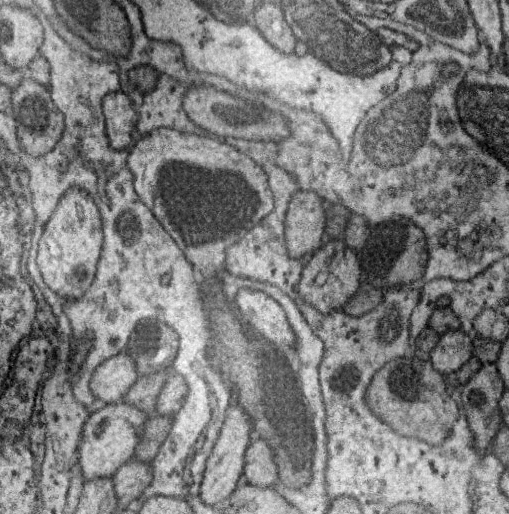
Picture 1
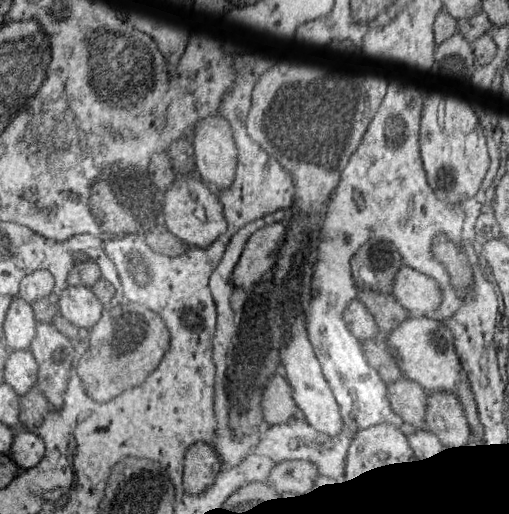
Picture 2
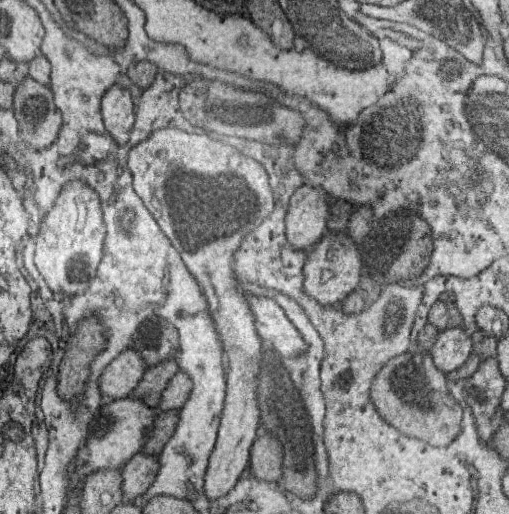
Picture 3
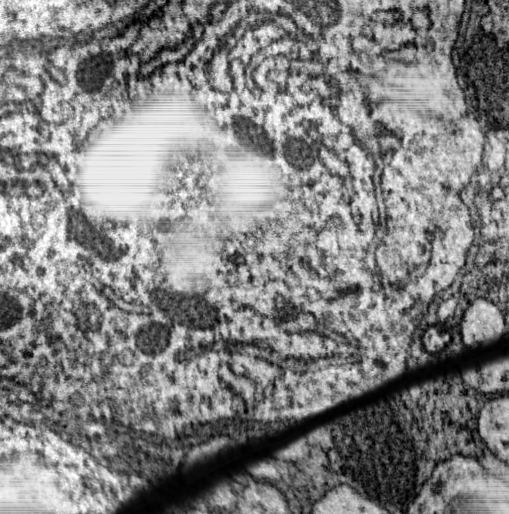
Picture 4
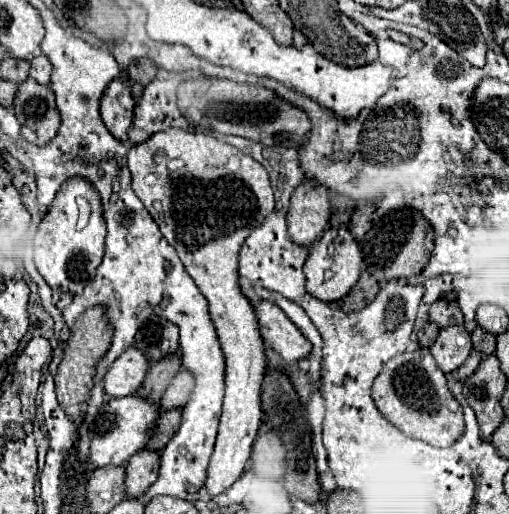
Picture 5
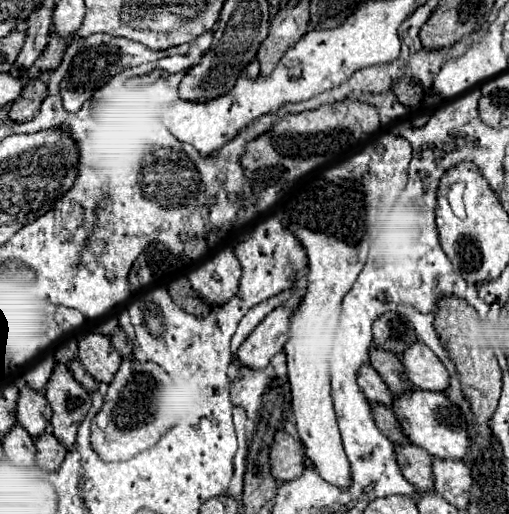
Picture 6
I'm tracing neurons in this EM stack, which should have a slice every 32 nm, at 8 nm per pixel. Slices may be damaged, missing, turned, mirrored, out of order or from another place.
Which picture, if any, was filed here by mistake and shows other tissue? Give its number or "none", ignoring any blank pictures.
4

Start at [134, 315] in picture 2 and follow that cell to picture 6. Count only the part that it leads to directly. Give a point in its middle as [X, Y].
[141, 402]

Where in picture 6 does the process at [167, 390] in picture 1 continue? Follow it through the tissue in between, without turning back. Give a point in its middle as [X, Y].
[374, 390]

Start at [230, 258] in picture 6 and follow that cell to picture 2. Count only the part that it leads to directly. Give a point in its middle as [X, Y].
[183, 195]

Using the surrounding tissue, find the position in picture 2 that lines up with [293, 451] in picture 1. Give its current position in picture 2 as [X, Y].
[247, 392]

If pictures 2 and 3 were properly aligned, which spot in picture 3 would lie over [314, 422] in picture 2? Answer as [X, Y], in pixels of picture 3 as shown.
[229, 487]

